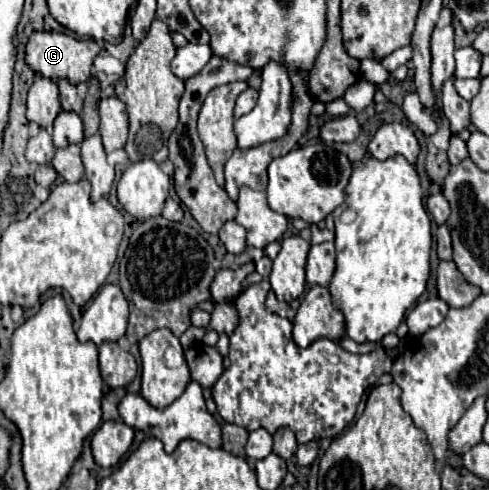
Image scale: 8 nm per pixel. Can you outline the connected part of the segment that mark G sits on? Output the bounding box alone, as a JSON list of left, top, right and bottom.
[26,31,100,85]

